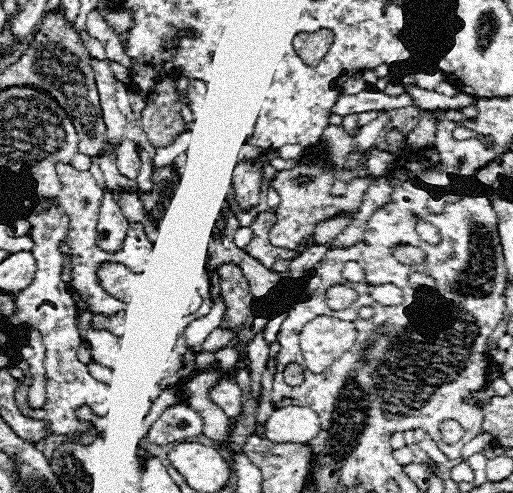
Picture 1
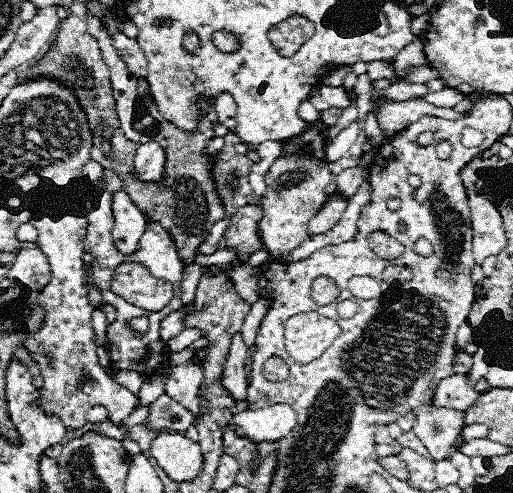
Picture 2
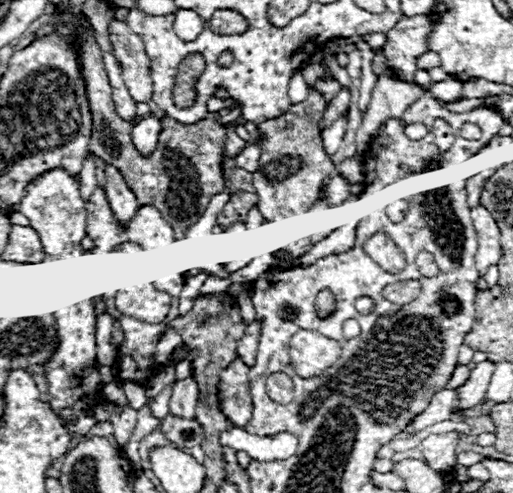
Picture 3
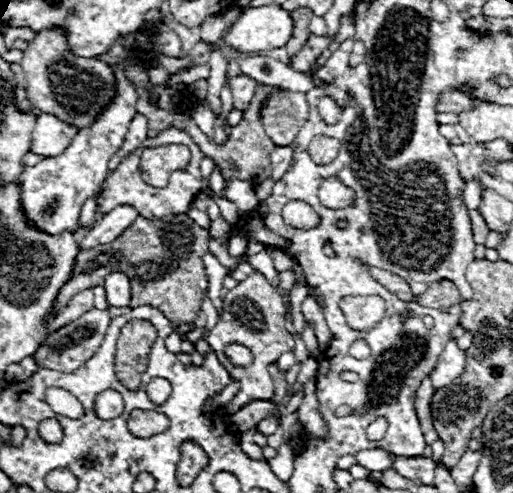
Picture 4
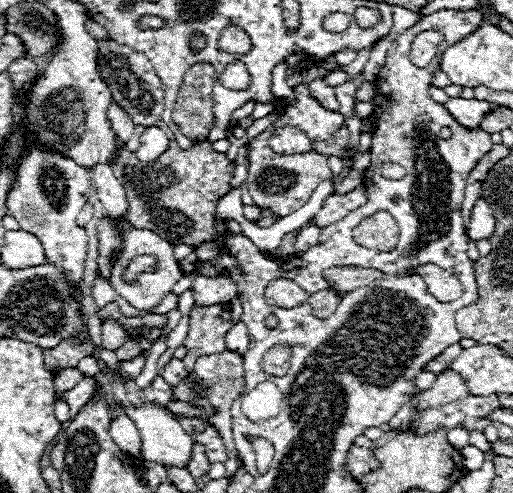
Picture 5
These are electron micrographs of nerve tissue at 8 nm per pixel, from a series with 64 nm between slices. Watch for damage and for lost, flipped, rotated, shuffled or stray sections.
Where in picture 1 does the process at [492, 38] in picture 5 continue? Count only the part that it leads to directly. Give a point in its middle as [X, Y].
[476, 44]

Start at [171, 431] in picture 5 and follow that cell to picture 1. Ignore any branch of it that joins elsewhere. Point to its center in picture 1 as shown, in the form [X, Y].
[205, 469]

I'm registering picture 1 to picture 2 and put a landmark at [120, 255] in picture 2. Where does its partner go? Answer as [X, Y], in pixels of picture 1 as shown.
[102, 249]

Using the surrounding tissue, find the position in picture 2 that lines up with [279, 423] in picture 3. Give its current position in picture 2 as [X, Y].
[273, 400]

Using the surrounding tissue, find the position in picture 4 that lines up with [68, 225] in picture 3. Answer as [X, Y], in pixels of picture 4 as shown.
[85, 173]

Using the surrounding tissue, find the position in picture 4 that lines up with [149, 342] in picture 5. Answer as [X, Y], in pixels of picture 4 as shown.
[201, 113]

